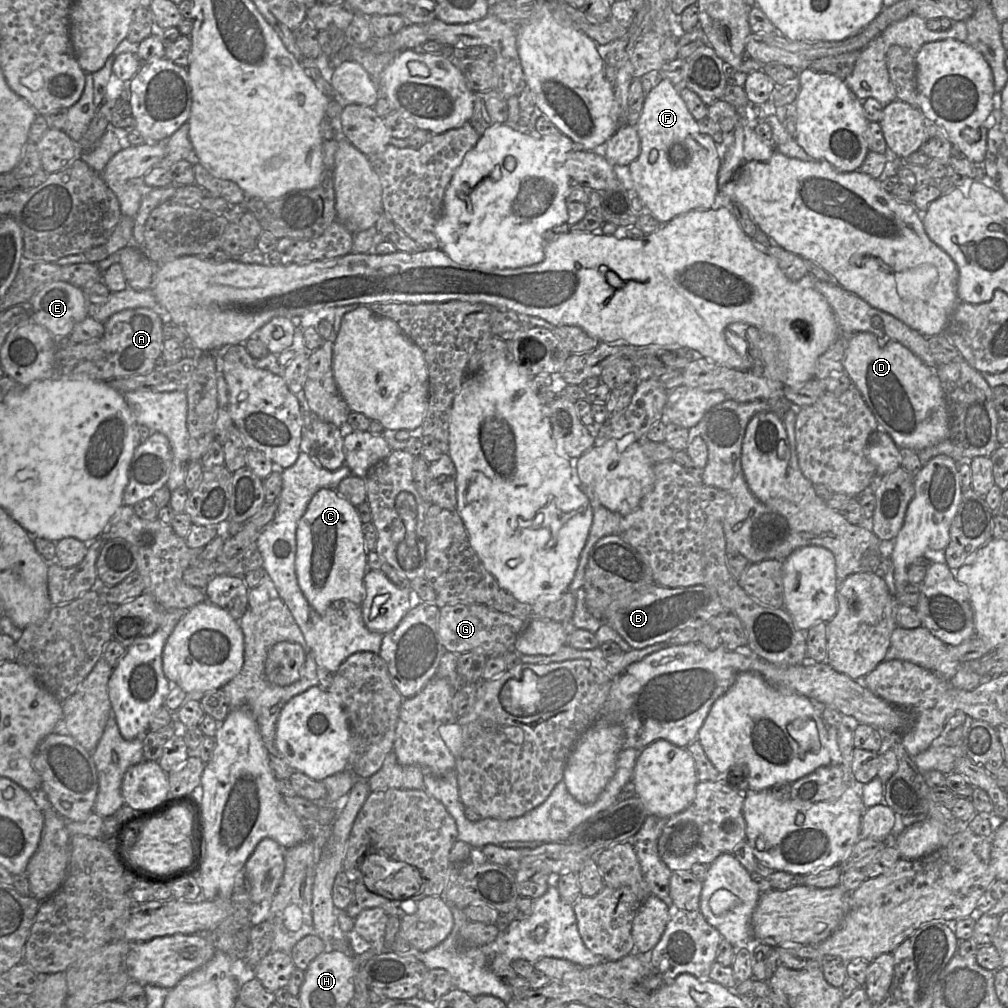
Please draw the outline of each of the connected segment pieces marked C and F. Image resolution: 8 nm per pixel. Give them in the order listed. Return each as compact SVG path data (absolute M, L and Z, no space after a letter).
M320 489L298 523L296 544L298 584L307 602L317 613L324 614L338 600L361 605L366 597L364 575L369 568L363 523L355 506L334 489Z
M666 78L646 95L636 124L640 138L640 154L630 163L629 173L646 212L661 224L692 211L712 208L718 194L718 173L721 165L714 140L700 132L679 89Z

